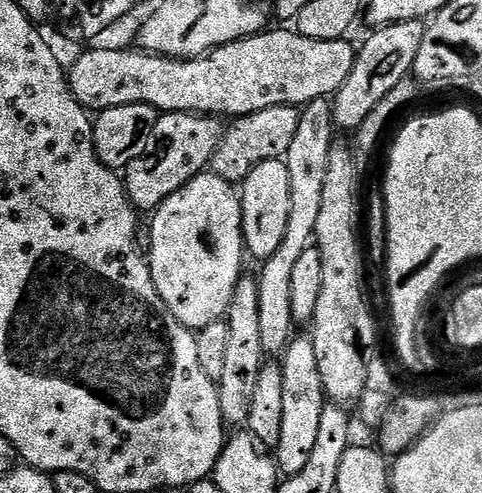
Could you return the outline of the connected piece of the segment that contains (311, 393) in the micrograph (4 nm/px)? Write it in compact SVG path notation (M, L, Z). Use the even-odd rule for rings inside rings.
M291 337L289 346L281 355L280 365L284 376L284 417L276 447L276 461L279 471L289 476L301 472L308 460L312 460L312 448L316 444L316 435L320 433L320 416L324 416L328 399L320 380L320 364L316 364L313 337Z

